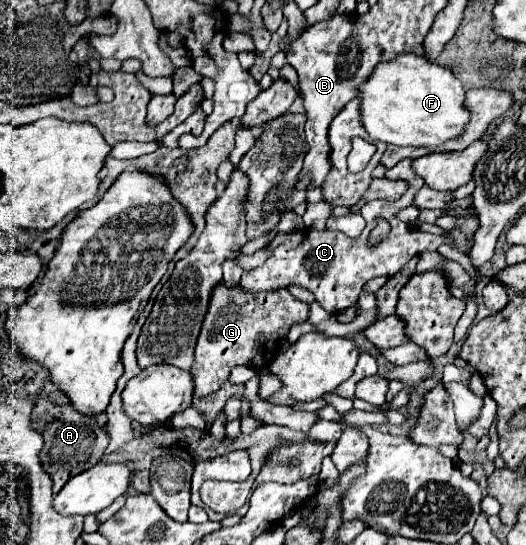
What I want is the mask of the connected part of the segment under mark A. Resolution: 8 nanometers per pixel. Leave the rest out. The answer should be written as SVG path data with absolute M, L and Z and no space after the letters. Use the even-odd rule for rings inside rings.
M38 398L38 404L32 410L32 426L34 426L34 430L44 434L44 446L40 452L40 462L46 470L46 474L50 474L50 478L54 480L56 492L70 478L74 478L76 474L94 466L102 458L102 454L108 446L108 434L96 426L96 418L78 414L76 410L72 410L70 404L58 408L50 400Z

